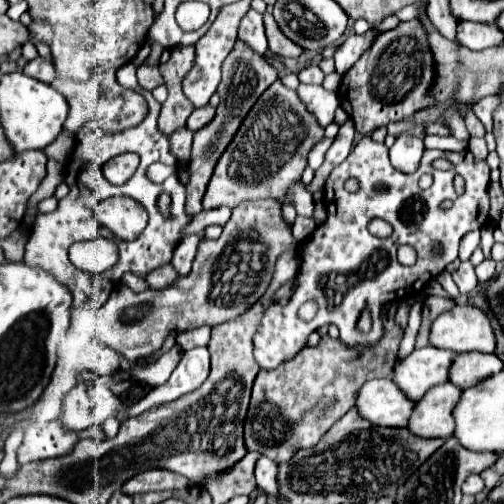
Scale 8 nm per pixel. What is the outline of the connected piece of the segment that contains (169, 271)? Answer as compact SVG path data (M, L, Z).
M166 264L166 266L162 266L162 268L156 268L156 270L152 272L152 276L146 278L146 282L148 282L152 288L168 288L168 286L172 286L178 278L180 278L180 276L178 276L178 272L174 270L174 266L172 266L172 264Z

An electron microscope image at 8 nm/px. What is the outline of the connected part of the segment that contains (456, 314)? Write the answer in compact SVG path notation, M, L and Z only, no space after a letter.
M454 306L434 320L430 344L456 354L470 350L494 352L496 338L484 310L476 306Z

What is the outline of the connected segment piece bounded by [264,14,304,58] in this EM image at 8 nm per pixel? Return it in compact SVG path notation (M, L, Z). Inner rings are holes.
M264 14L264 26L266 26L270 52L274 52L278 56L290 56L290 58L298 58L304 52L302 48L298 48L298 44L294 44L292 40L286 40L286 36L282 36L282 30L278 28L272 14Z

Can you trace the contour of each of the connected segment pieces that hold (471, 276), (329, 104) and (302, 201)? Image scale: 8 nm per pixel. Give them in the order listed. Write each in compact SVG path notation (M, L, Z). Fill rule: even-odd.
M462 262L460 268L452 274L452 278L454 278L456 286L460 288L460 294L468 294L478 286L478 280L476 280L476 274L474 274L474 266L470 262Z
M300 84L296 92L298 92L300 102L318 120L320 126L332 124L334 112L340 106L338 96L334 92L328 92L322 86L316 86L316 84Z
M296 182L292 188L288 188L288 196L292 196L292 202L294 202L298 214L314 218L314 200L308 192L304 192L302 182Z

